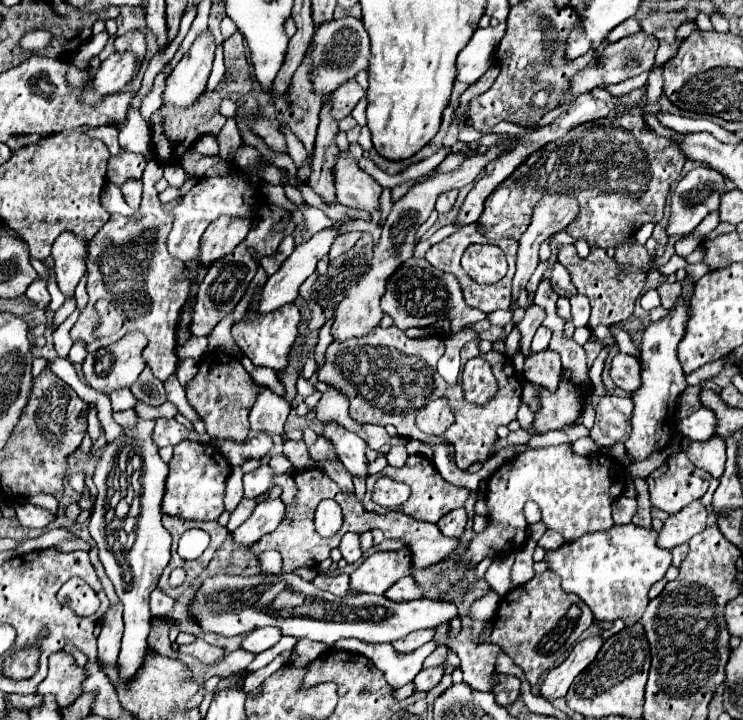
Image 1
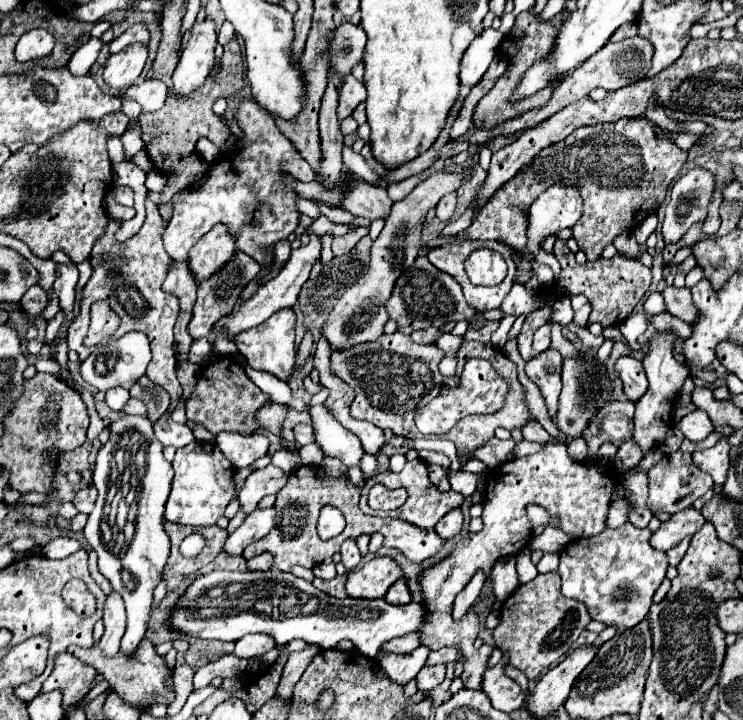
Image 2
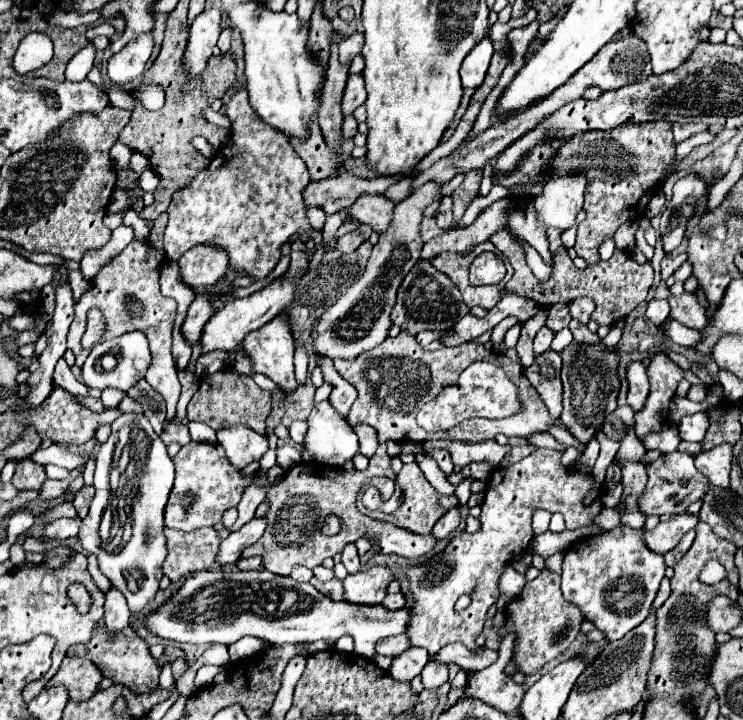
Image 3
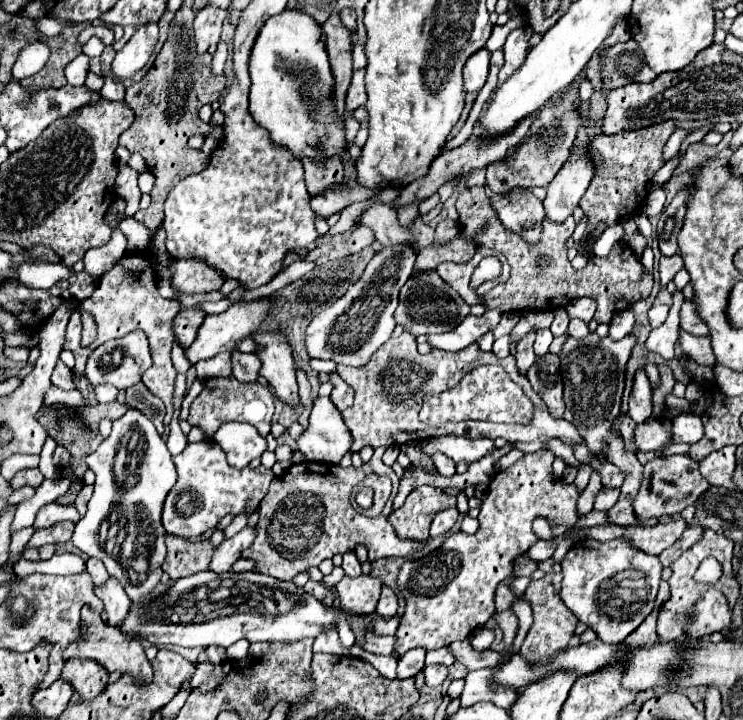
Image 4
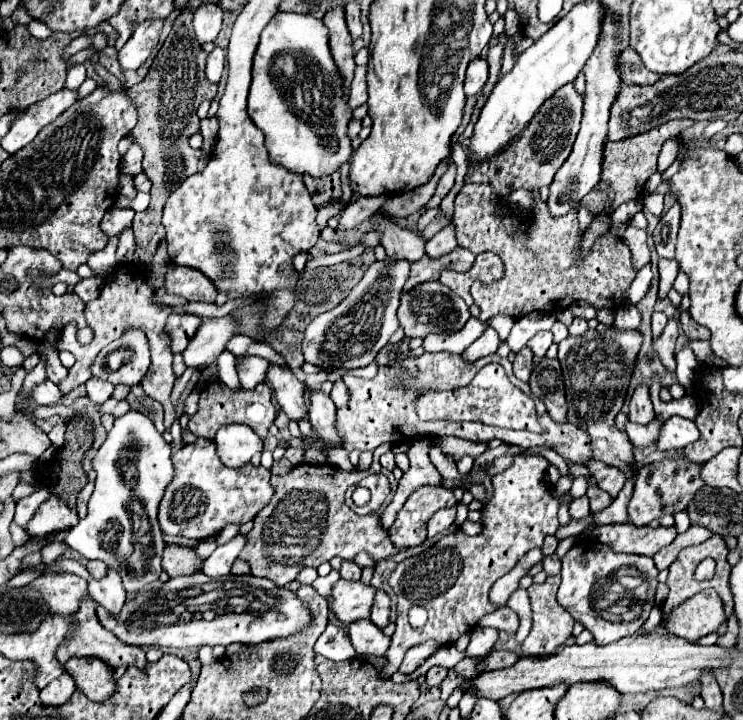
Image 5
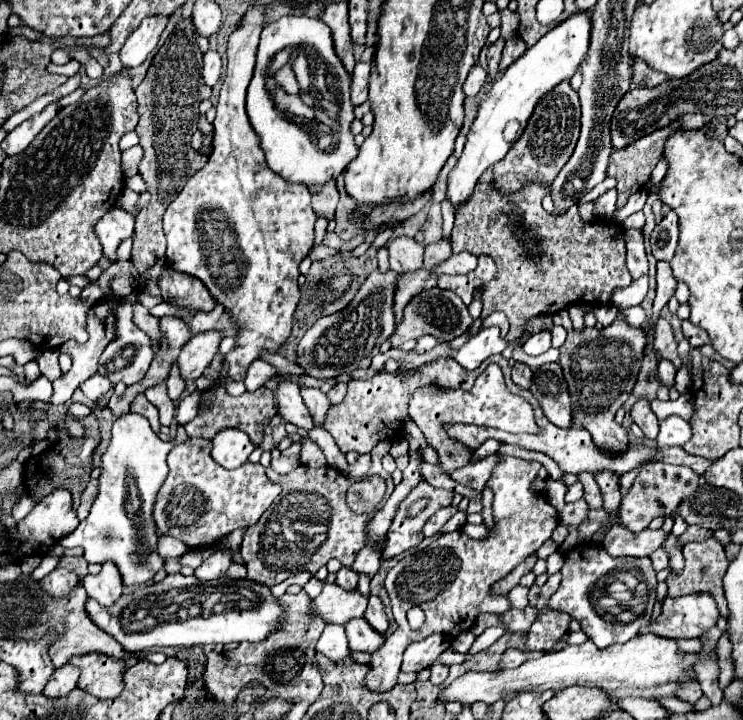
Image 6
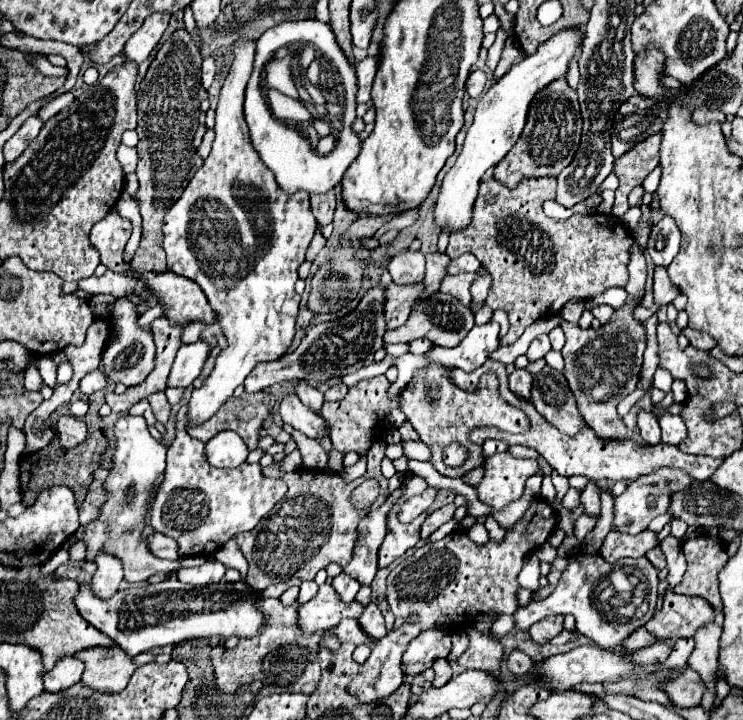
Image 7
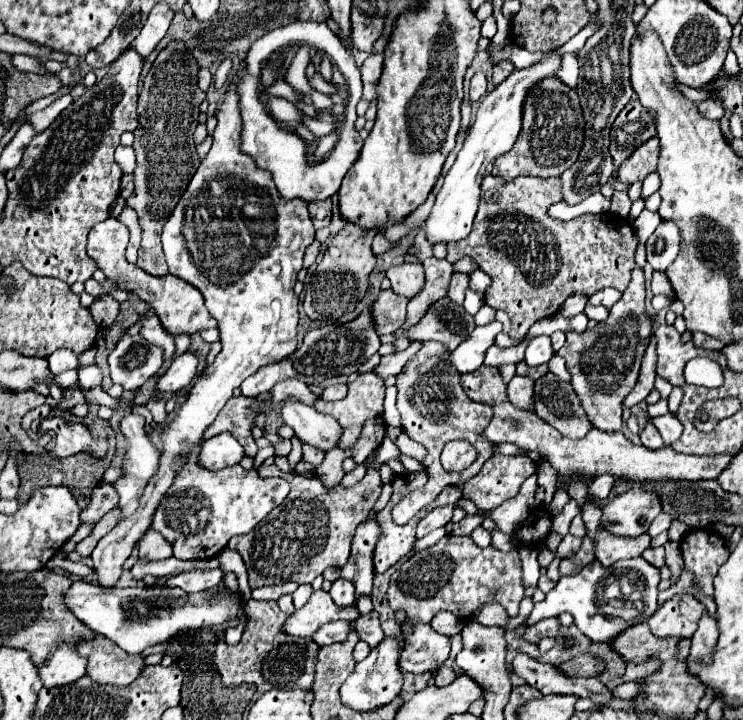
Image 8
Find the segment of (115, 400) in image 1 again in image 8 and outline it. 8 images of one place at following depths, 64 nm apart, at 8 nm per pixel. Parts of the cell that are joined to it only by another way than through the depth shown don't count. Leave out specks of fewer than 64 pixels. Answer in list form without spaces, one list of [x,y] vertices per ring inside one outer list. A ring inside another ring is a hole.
[[[94,364],[94,366],[84,366],[84,368],[80,368],[80,372],[78,372],[78,382],[80,382],[80,386],[84,388],[84,390],[90,390],[90,388],[96,388],[96,386],[100,386],[102,384],[102,372],[100,372],[100,368]]]

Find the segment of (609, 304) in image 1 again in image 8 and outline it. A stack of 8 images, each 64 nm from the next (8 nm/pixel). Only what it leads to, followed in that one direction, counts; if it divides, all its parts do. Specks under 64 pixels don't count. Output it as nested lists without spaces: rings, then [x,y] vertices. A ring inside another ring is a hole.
[[[486,176],[482,180],[480,206],[470,236],[447,245],[446,259],[451,264],[464,254],[472,256],[480,270],[492,278],[492,286],[486,290],[488,300],[484,296],[484,302],[510,316],[512,330],[508,336],[514,342],[520,342],[536,320],[548,318],[550,314],[554,316],[568,296],[592,296],[606,286],[624,292],[630,282],[638,244],[632,226],[612,212],[584,214],[570,222],[554,220],[546,214],[546,208],[560,200],[558,178],[520,176],[512,182],[504,182],[496,176]],[[552,260],[558,260],[560,268],[550,278]]]

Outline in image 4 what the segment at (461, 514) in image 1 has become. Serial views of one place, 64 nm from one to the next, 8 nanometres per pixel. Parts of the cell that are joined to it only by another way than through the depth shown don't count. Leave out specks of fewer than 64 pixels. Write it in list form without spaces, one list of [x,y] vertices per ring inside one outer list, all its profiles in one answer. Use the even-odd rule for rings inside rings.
[[[448,508],[448,510],[442,510],[434,516],[432,520],[432,526],[430,526],[430,538],[436,538],[436,536],[444,536],[450,532],[450,528],[456,524],[458,520],[458,508]]]

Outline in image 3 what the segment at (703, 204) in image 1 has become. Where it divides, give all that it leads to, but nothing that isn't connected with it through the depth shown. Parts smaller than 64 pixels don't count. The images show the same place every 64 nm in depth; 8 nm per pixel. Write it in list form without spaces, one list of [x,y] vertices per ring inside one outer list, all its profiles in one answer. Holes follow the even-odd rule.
[[[688,174],[674,184],[672,200],[666,204],[666,210],[660,218],[660,236],[666,252],[680,246],[684,228],[688,226],[688,216],[692,216],[696,200],[704,196],[704,184],[708,182],[698,174]]]

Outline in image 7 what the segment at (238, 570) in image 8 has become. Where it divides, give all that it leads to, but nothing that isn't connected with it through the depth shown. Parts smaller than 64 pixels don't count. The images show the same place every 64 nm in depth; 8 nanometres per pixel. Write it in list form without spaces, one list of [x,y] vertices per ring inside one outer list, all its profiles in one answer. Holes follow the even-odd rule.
[[[232,536],[224,546],[220,546],[216,552],[214,552],[214,558],[224,562],[228,568],[236,568],[242,572],[242,580],[248,572],[248,563],[242,558],[242,552],[240,548],[236,548],[236,536]]]

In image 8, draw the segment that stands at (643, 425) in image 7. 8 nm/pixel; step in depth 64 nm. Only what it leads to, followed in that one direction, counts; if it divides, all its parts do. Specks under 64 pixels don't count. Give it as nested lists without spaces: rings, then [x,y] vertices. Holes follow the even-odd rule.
[[[650,420],[646,422],[644,430],[640,432],[640,440],[642,440],[642,444],[644,444],[646,448],[650,448],[650,450],[660,448],[660,446],[664,444],[664,442],[660,440],[660,432],[656,432],[656,428],[652,428],[652,422],[650,422]]]

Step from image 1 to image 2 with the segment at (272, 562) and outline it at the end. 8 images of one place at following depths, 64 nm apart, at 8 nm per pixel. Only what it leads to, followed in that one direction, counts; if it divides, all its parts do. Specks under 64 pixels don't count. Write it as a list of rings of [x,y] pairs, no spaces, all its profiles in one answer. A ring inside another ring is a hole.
[[[264,552],[264,554],[256,556],[256,558],[250,558],[248,568],[250,570],[272,570],[272,554]]]

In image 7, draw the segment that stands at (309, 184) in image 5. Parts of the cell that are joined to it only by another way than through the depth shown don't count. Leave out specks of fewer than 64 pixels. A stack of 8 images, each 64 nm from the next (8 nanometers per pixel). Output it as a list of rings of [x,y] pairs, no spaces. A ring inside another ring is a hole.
[[[334,190],[328,194],[312,194],[310,196],[310,204],[312,204],[312,214],[316,216],[318,224],[326,226],[332,222],[334,218],[334,208],[336,208],[336,194]]]

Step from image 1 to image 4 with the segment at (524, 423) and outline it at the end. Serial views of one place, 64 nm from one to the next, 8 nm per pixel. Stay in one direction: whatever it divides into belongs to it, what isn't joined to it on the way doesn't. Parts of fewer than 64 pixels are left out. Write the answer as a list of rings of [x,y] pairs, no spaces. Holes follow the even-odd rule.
[[[550,438],[546,440],[546,446],[556,454],[557,457],[564,458],[564,461],[568,466],[580,468],[581,463],[575,458],[572,448],[568,444],[564,444],[562,440],[558,438]]]

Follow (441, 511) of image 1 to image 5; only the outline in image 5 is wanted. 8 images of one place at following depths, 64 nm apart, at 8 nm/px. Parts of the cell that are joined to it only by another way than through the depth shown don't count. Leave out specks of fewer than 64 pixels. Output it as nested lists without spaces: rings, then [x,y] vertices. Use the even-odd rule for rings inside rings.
[[[368,474],[364,480],[360,480],[358,486],[364,486],[364,488],[368,488],[368,490],[372,492],[370,504],[364,506],[364,508],[358,508],[358,506],[352,504],[352,498],[350,498],[350,496],[346,498],[346,504],[348,504],[354,512],[358,512],[358,514],[374,514],[374,512],[378,512],[378,508],[382,506],[382,502],[386,500],[386,496],[388,496],[388,492],[390,492],[388,478],[386,478],[384,474]],[[422,486],[418,488],[398,512],[390,536],[392,542],[400,548],[404,546],[418,546],[426,540],[426,524],[434,512],[440,508],[456,506],[456,498],[452,490],[436,488],[436,486]]]

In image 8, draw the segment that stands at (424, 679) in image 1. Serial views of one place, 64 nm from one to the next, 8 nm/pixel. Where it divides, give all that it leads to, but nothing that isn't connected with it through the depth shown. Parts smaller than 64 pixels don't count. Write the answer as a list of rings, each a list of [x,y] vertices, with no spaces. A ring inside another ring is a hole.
[[[440,666],[440,668],[436,670],[436,686],[448,686],[454,678],[456,678],[456,674],[454,674],[454,670],[448,668],[448,666]]]

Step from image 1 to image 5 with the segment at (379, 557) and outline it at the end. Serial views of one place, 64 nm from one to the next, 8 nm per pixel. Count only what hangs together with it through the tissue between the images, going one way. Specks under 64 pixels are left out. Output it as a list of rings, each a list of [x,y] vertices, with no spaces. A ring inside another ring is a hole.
[[[338,580],[332,588],[334,596],[334,612],[342,622],[354,622],[360,618],[368,618],[368,612],[372,610],[376,588],[366,586],[360,580]]]

